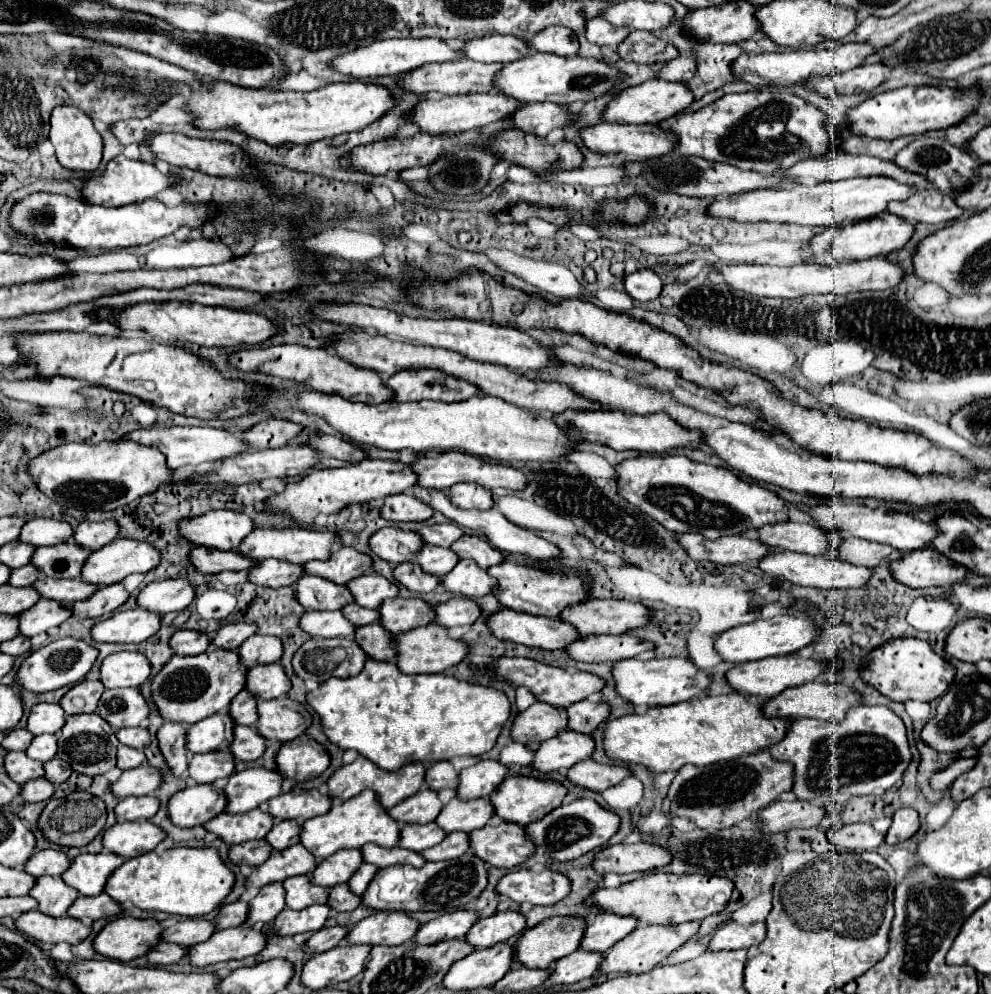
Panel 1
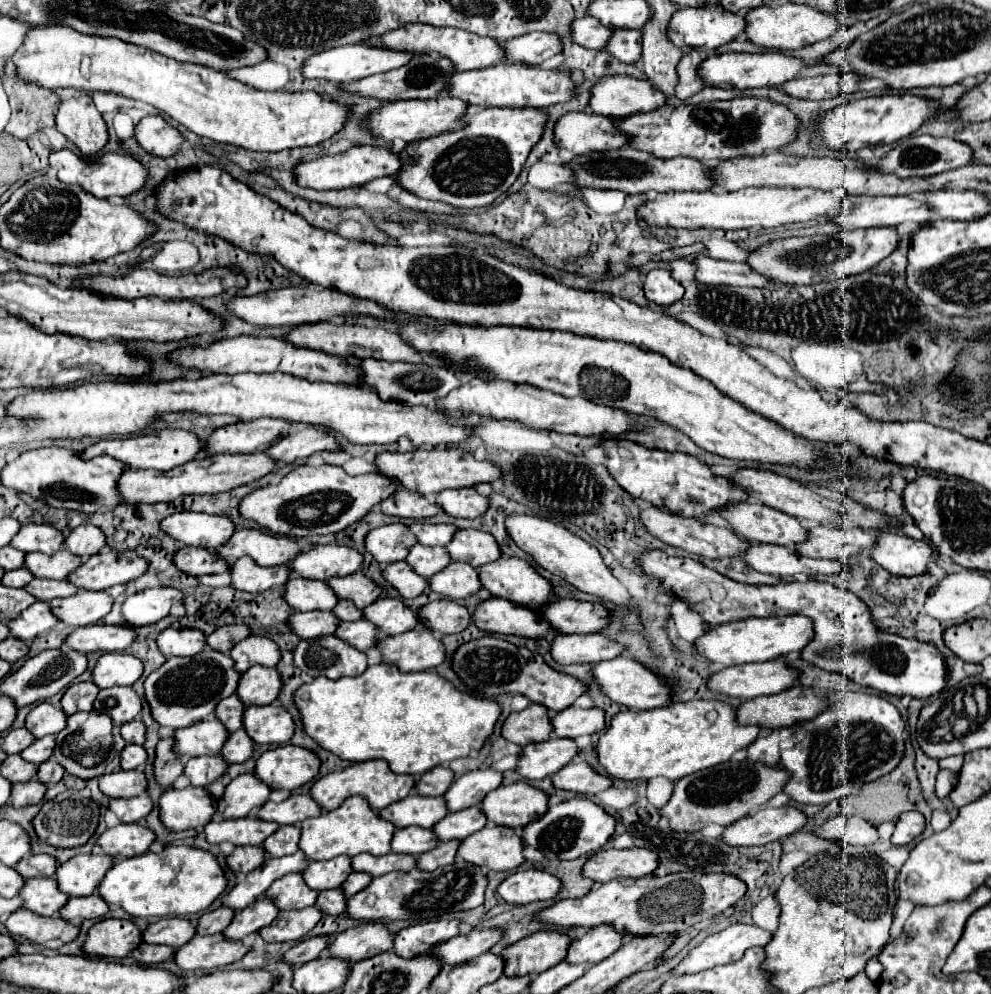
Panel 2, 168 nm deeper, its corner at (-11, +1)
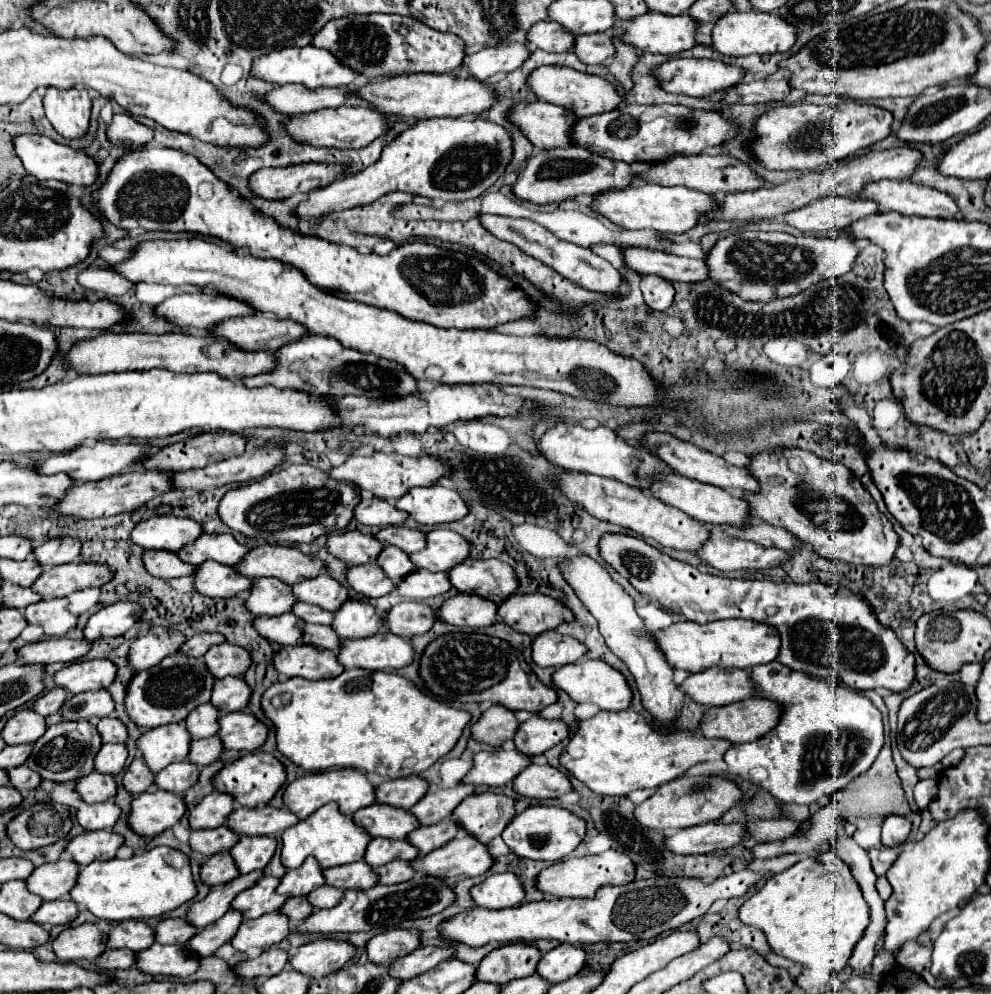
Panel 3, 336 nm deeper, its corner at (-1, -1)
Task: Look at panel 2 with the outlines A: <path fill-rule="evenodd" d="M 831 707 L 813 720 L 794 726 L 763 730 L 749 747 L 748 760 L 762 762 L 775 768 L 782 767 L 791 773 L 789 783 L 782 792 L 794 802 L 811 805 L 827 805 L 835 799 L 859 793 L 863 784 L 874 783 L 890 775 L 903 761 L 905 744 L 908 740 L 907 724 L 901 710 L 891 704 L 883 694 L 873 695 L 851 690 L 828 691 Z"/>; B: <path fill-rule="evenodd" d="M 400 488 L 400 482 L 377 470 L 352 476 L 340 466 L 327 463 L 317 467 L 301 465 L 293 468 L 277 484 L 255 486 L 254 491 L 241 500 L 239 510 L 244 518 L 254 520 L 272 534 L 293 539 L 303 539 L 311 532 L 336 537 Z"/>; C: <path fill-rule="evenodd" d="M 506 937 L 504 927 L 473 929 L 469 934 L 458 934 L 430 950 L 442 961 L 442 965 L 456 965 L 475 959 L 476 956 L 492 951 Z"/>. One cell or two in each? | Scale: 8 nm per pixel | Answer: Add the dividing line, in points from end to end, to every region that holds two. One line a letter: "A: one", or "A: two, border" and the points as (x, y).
A: one
B: one
C: one

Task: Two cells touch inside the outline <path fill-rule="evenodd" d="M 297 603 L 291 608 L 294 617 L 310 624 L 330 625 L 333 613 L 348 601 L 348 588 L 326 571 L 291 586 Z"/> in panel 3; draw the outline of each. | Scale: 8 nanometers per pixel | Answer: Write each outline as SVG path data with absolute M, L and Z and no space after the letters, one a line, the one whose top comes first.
M320 571L315 578L293 584L291 589L298 602L314 604L328 612L339 610L349 599L348 588L333 579L326 571Z
M298 602L291 608L290 613L294 617L310 624L330 625L333 623L333 613L322 610L321 607L305 602Z

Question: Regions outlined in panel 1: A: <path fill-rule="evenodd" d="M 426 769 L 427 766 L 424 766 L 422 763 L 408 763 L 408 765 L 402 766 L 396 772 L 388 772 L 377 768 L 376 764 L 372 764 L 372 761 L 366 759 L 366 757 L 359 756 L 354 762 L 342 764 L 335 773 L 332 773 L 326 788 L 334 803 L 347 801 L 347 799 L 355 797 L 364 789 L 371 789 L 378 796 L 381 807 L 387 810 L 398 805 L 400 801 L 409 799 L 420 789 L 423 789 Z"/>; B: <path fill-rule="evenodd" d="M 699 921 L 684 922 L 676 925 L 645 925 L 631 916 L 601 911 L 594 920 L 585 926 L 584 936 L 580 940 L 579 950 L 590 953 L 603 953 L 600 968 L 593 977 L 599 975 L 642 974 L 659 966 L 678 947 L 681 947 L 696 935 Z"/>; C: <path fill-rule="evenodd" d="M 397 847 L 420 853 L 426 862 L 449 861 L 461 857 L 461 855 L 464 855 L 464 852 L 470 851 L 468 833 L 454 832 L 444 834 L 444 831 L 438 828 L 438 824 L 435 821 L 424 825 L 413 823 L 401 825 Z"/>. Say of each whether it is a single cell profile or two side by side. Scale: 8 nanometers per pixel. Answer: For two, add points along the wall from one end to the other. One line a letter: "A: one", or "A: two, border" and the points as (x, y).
A: one
B: two, border (638, 923), (628, 934), (618, 940), (603, 954)
C: two, border (446, 834), (439, 842), (425, 848), (420, 853)

